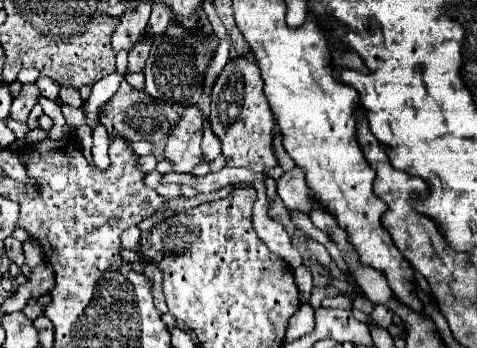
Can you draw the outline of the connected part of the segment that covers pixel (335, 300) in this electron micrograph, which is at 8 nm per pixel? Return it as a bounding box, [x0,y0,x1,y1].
[322,295,352,309]

